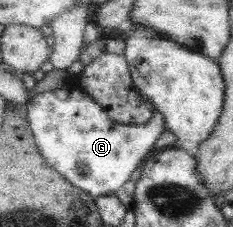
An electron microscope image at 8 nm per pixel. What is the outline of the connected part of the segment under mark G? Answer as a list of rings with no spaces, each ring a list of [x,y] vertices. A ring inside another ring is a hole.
[[[79,74],[54,91],[32,95],[28,101],[29,122],[37,139],[37,146],[49,167],[56,167],[66,180],[94,198],[116,193],[123,188],[132,173],[145,164],[156,150],[154,145],[167,130],[166,120],[145,95],[140,97],[152,109],[153,118],[142,126],[126,126],[113,118],[78,85]]]

